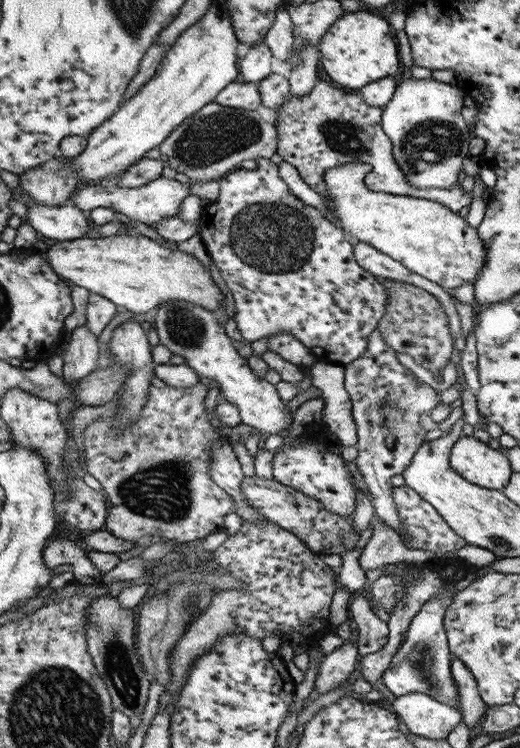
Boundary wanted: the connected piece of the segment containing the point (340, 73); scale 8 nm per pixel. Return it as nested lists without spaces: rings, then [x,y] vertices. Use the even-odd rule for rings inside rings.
[[[365,9],[355,13],[344,13],[331,24],[327,32],[323,33],[318,45],[318,51],[321,53],[319,62],[333,82],[339,83],[345,90],[356,92],[370,82],[385,77],[393,77],[397,74],[400,62],[398,60],[398,46],[397,42],[393,41],[394,38],[388,21],[382,17],[368,13]]]

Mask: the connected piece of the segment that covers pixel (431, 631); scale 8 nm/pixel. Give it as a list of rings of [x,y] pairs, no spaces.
[[[450,581],[445,582],[444,585],[446,586],[444,590],[440,590],[435,596],[428,598],[421,605],[419,612],[412,616],[404,639],[391,657],[387,670],[381,675],[381,680],[395,697],[410,692],[420,692],[449,708],[458,710],[462,715],[458,692],[450,674],[450,659],[453,654],[448,651],[443,626],[444,612],[454,593]]]

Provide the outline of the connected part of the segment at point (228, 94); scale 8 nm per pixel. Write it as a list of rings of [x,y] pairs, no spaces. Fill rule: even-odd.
[[[243,80],[230,82],[216,94],[214,101],[221,106],[255,111],[260,104],[260,96],[256,86],[256,84]]]

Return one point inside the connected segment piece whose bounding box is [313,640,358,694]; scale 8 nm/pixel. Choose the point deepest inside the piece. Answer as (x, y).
(334, 668)

